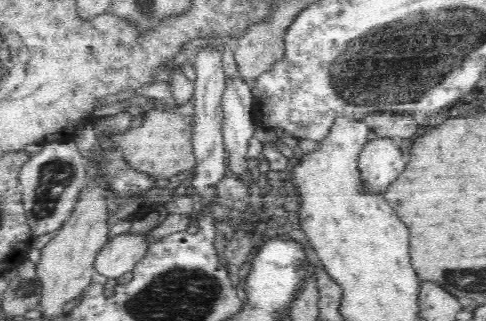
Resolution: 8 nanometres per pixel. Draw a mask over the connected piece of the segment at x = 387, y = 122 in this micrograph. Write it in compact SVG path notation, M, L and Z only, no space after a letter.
M380 112L366 116L362 121L381 138L413 137L417 129L415 119L407 114L391 115L388 112Z

